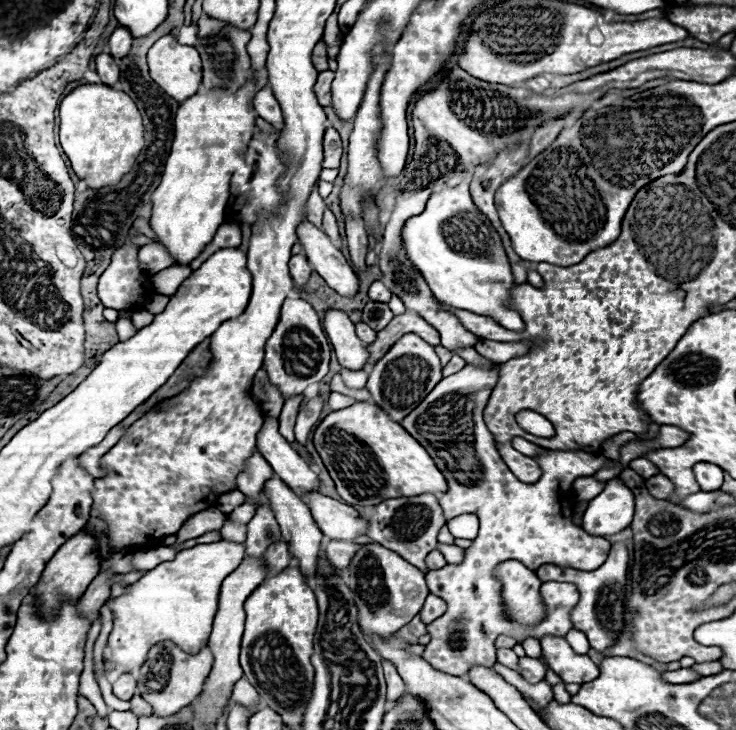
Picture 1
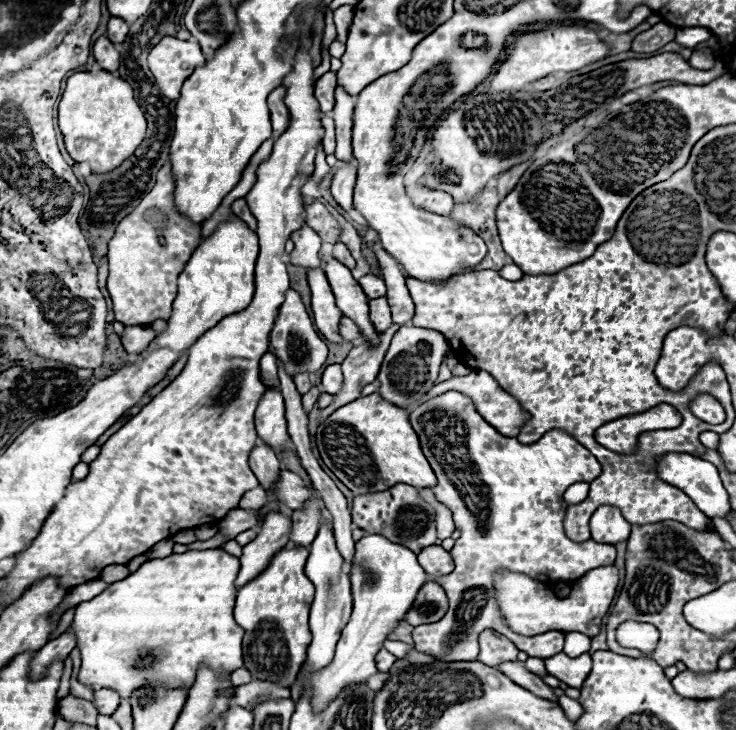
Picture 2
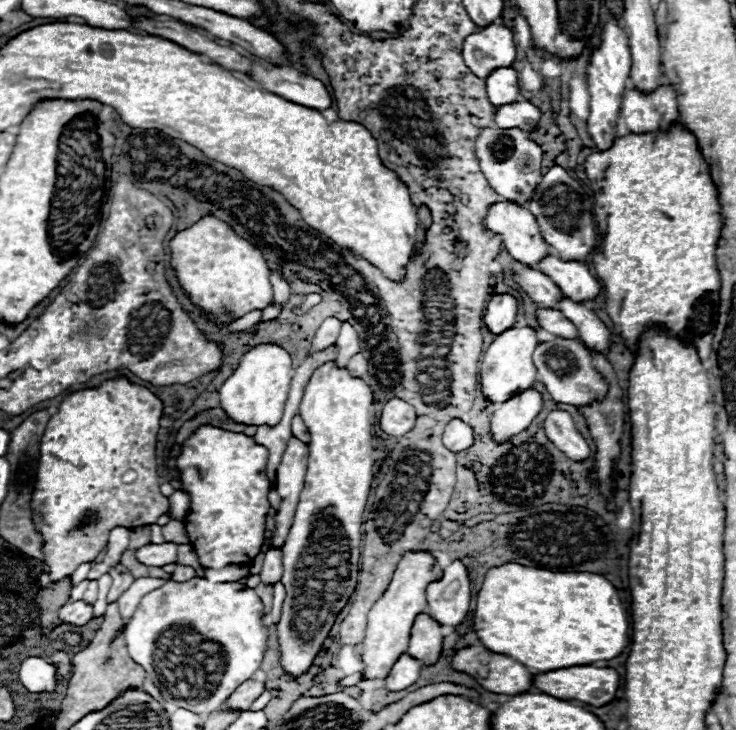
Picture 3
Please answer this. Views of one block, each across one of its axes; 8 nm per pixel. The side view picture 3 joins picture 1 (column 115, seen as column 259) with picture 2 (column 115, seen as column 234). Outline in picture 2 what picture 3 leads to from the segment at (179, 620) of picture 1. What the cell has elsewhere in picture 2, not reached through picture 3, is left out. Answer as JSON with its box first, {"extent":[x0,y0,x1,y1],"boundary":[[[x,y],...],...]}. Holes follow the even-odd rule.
{"extent":[70,548,244,698],"boundary":[[[216,548],[216,550],[188,550],[184,554],[170,554],[166,558],[156,558],[156,560],[148,560],[146,564],[140,566],[140,570],[136,574],[130,574],[126,576],[124,580],[118,580],[118,582],[112,582],[104,592],[100,592],[98,596],[94,596],[92,600],[88,602],[80,602],[76,606],[76,614],[74,614],[74,622],[70,624],[74,628],[74,634],[78,638],[78,644],[76,648],[80,648],[80,656],[82,656],[82,668],[80,668],[80,674],[78,674],[78,680],[82,684],[88,684],[92,686],[94,690],[98,688],[114,688],[120,698],[132,694],[132,690],[148,684],[148,682],[166,682],[168,686],[182,686],[186,684],[186,688],[190,688],[196,680],[196,672],[198,672],[198,666],[204,662],[208,664],[210,668],[214,670],[226,670],[226,672],[232,672],[236,668],[242,668],[242,636],[244,636],[244,630],[236,624],[234,616],[232,616],[232,610],[234,610],[234,596],[236,596],[236,588],[234,588],[234,580],[238,576],[238,570],[240,570],[240,560],[228,552],[224,552],[222,548]]]}

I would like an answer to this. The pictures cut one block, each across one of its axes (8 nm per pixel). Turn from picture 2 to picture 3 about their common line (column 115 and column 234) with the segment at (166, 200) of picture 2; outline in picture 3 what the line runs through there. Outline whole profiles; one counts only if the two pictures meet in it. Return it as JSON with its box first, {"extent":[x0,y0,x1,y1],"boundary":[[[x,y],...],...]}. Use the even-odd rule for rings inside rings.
{"extent":[170,216,272,322],"boundary":[[[204,216],[192,228],[176,234],[170,240],[170,250],[170,268],[176,270],[182,290],[190,294],[200,310],[212,314],[220,322],[230,320],[230,314],[240,318],[246,312],[262,310],[272,300],[270,270],[260,250],[248,240],[238,238],[228,224],[214,216]]]}

